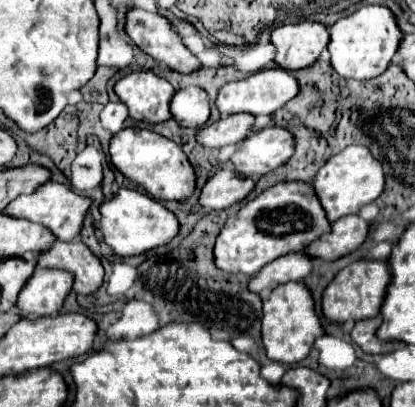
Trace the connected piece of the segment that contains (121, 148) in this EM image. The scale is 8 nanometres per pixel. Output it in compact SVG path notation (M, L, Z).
M126 127L110 141L112 165L158 201L186 201L196 191L196 171L186 153L170 139L140 127Z

